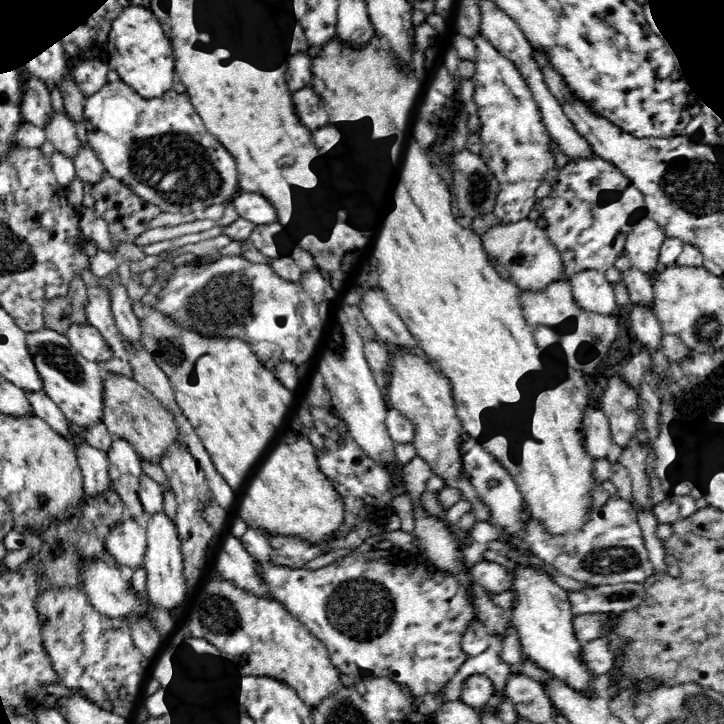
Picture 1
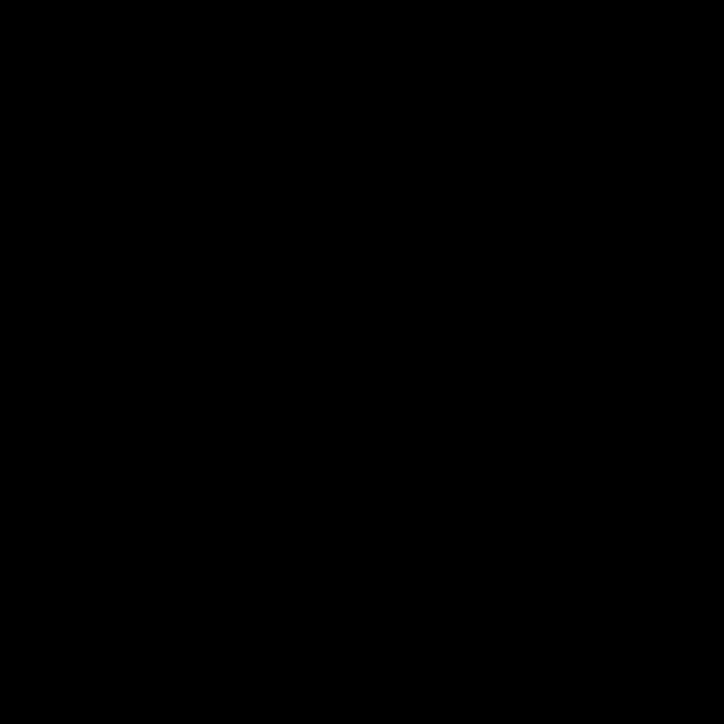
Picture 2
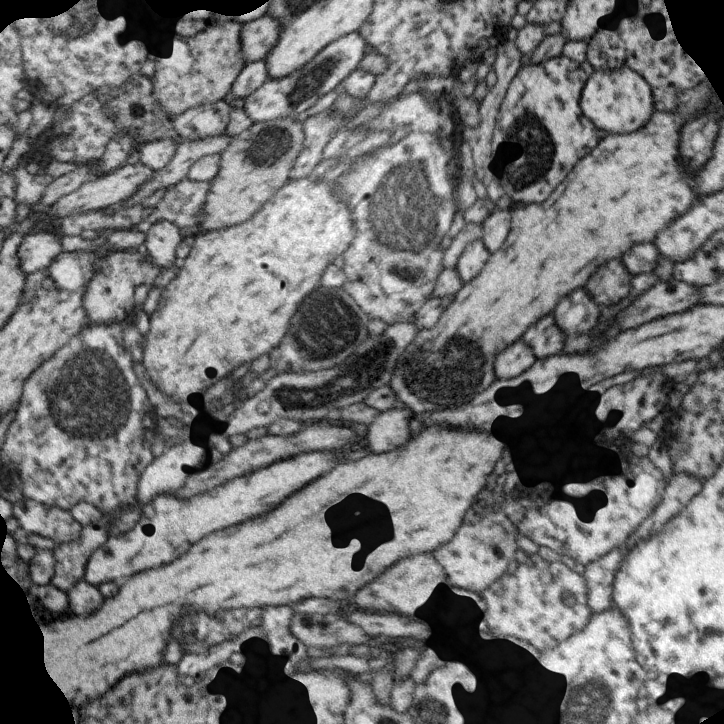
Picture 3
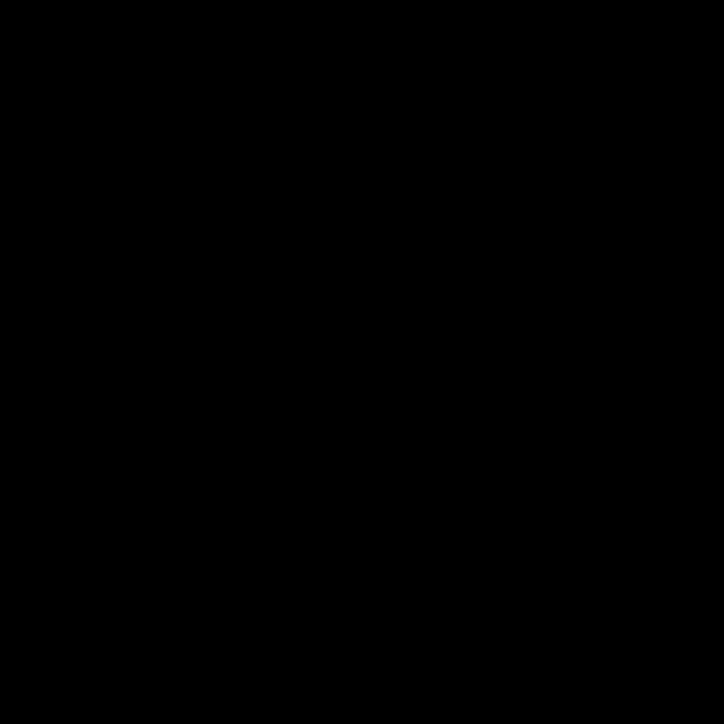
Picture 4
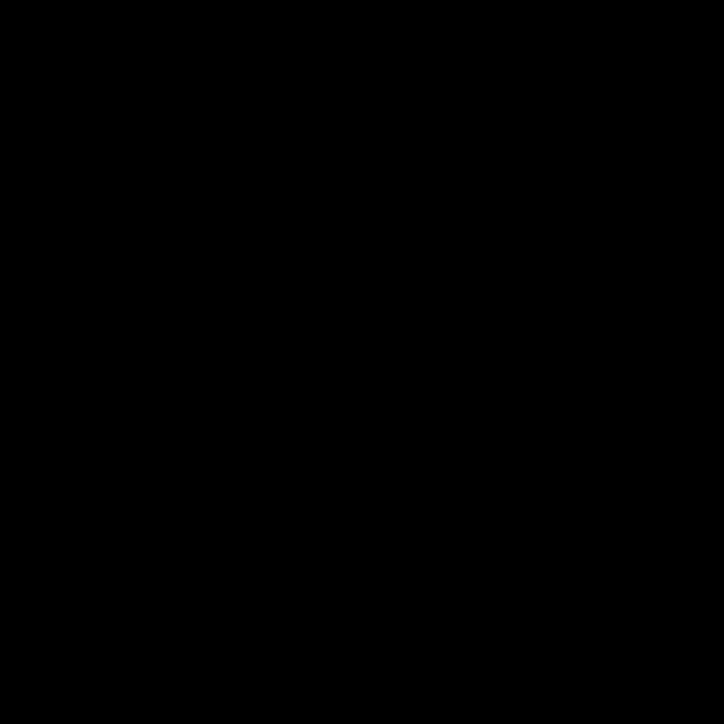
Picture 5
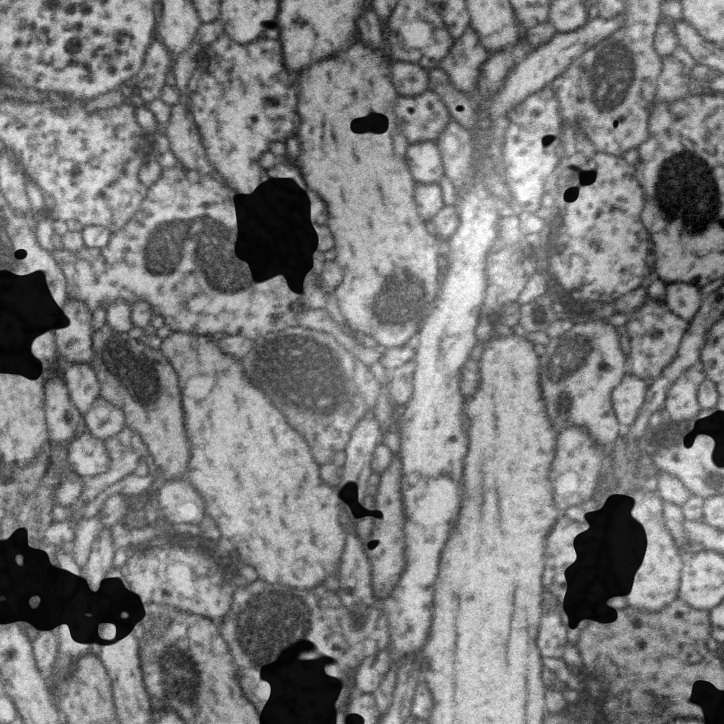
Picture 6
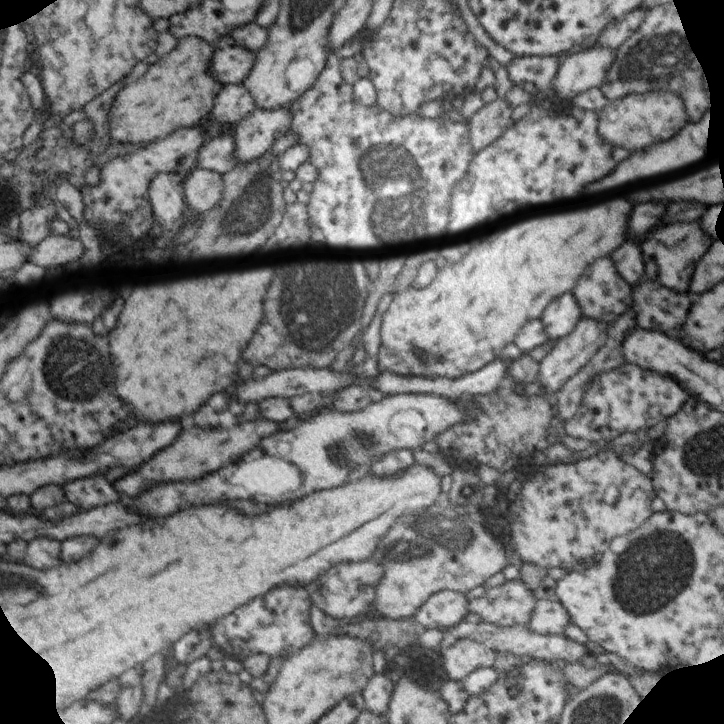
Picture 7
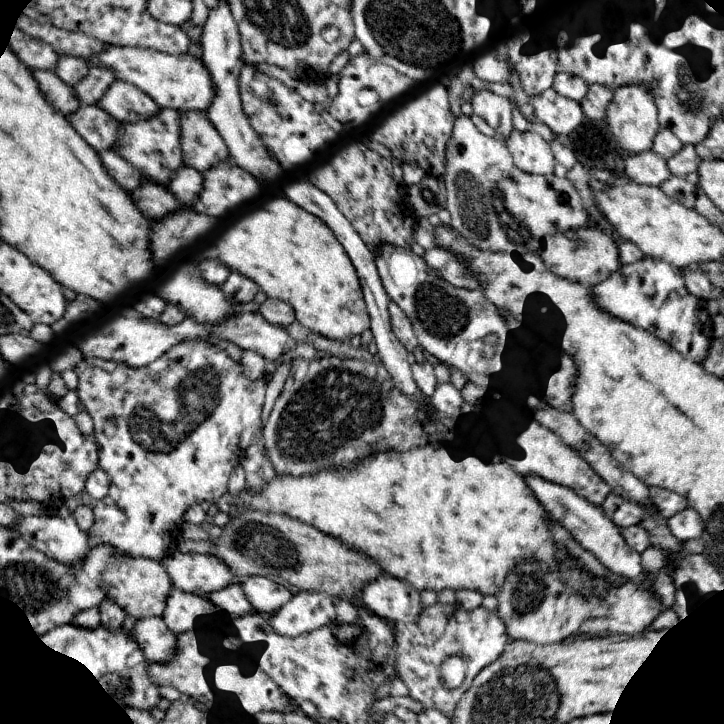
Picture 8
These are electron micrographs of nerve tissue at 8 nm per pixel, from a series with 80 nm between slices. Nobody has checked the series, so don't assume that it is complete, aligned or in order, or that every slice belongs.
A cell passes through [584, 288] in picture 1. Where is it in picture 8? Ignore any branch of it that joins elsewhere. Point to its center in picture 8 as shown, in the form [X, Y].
[532, 152]

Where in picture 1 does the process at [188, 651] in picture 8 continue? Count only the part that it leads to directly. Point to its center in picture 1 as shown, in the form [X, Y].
[41, 470]

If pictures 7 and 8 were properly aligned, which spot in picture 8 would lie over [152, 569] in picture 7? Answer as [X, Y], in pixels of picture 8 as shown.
[656, 430]

